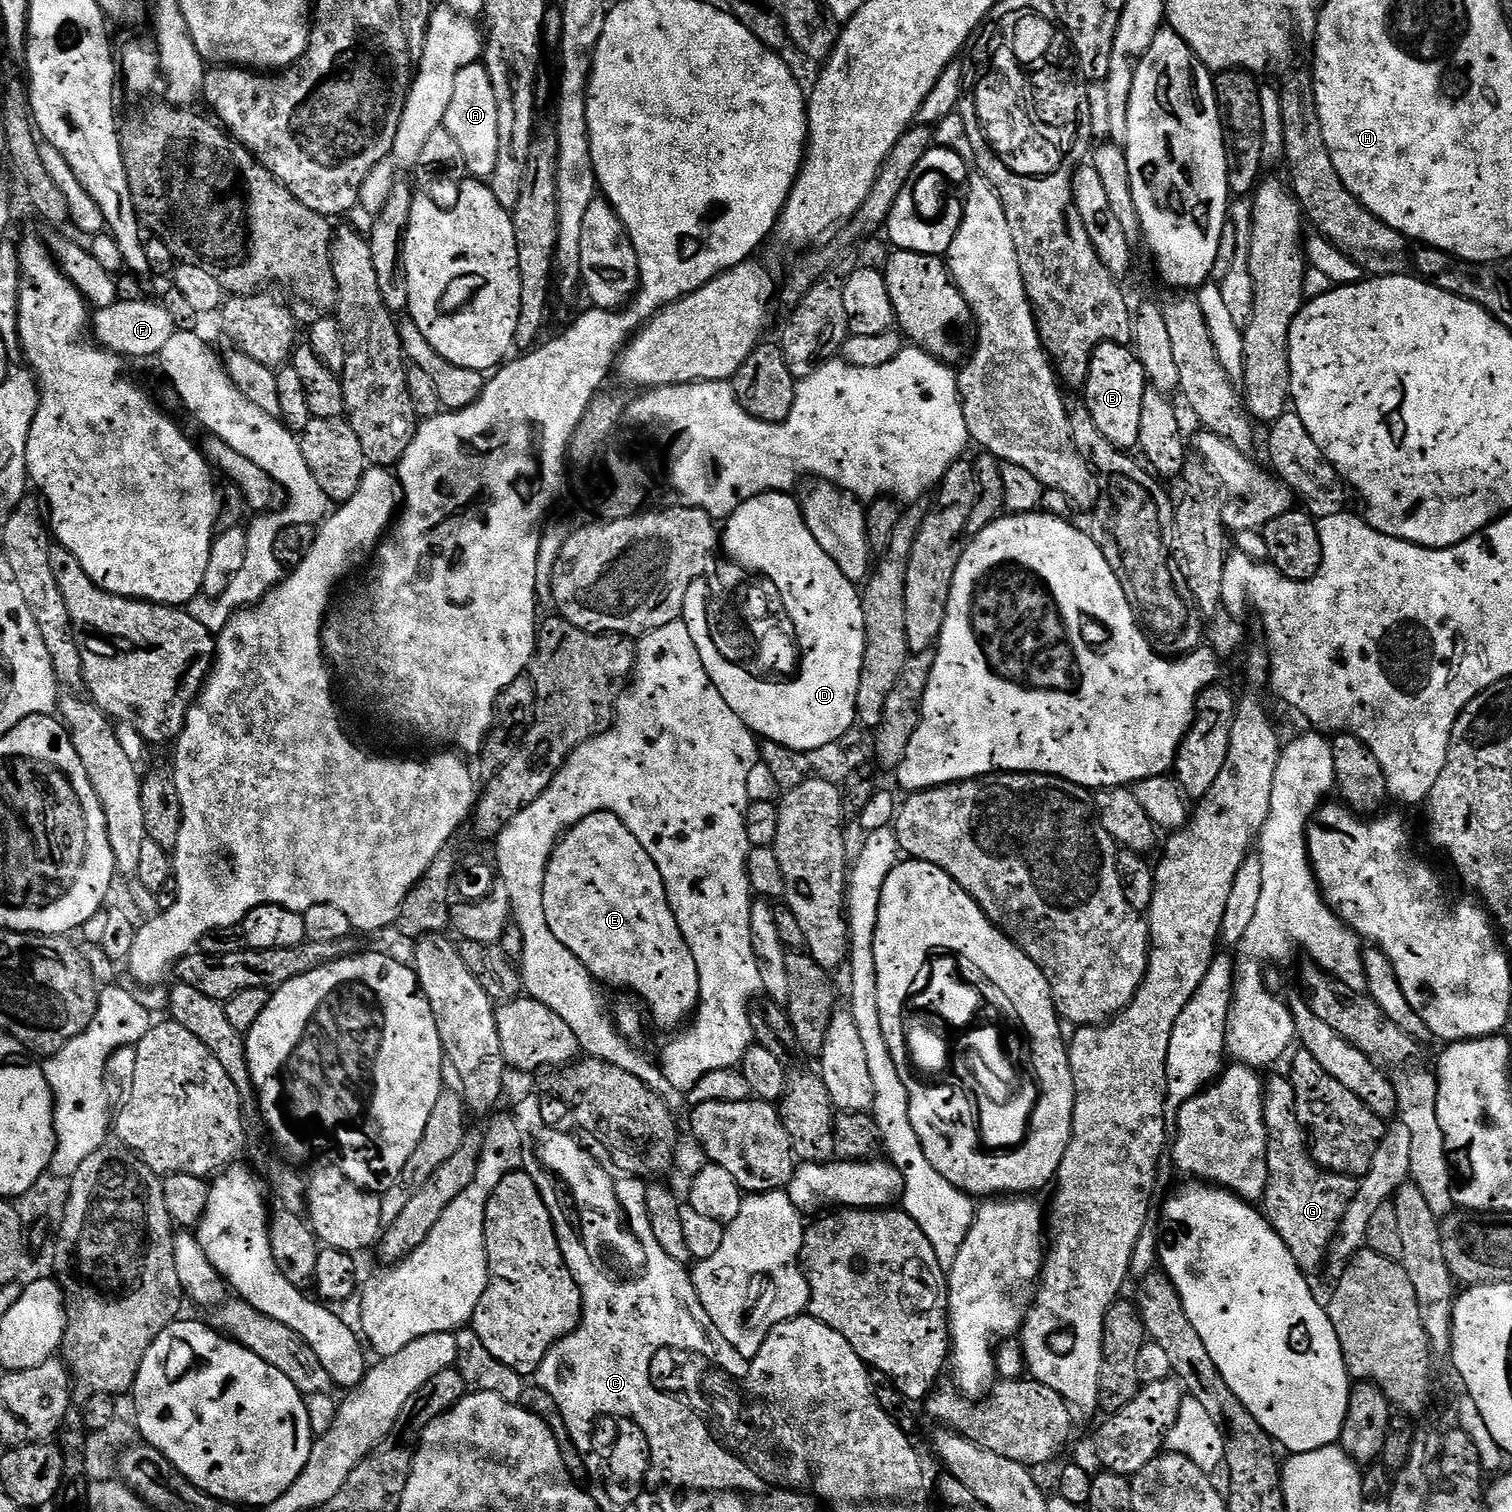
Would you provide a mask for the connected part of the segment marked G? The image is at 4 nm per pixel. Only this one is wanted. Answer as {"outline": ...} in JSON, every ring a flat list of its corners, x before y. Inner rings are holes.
{"outline":[[1287,1075,1267,1077,1264,1085,1264,1121,1268,1135,1268,1186,1262,1201,1263,1211,1272,1229,1286,1242,1290,1254,1294,1254,1294,1262,1306,1274,1313,1274,1329,1259,1332,1241,1336,1238,1340,1223,1355,1197,1358,1185,1357,1177,1343,1176,1337,1172,1327,1172,1312,1159,1310,1141,1306,1129,1300,1123,1300,1115,1296,1112,1296,1095,1291,1079]]}

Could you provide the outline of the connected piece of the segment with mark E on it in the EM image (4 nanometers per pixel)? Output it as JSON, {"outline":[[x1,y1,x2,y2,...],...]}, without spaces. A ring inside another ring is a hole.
{"outline":[[613,812,590,814,561,836,546,870,542,906,546,906,546,922,550,922,554,938,580,959,582,966,586,966,601,985,629,988,633,992,629,993,639,998,650,1013,651,1023,653,1020,660,1028,679,1029,695,1013,700,1005,698,966,670,910,662,874,654,858,646,854,642,842,630,834]]}

